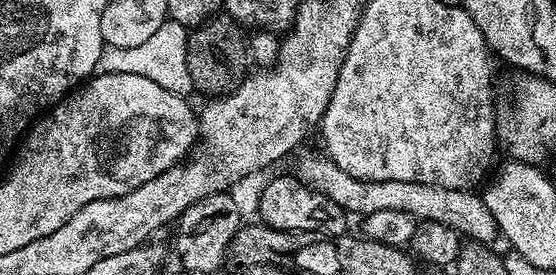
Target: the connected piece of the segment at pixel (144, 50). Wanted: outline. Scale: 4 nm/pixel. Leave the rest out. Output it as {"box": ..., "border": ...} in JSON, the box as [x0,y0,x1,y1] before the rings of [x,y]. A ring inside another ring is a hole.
{"box":[97,19,194,98],"border":[[[166,19],[144,43],[139,47],[111,47],[106,45],[99,55],[97,73],[122,73],[123,75],[143,75],[143,79],[151,79],[151,83],[159,83],[159,87],[167,87],[167,91],[178,93],[188,98],[194,92],[191,71],[187,71],[187,39],[190,30],[178,21]]]}

